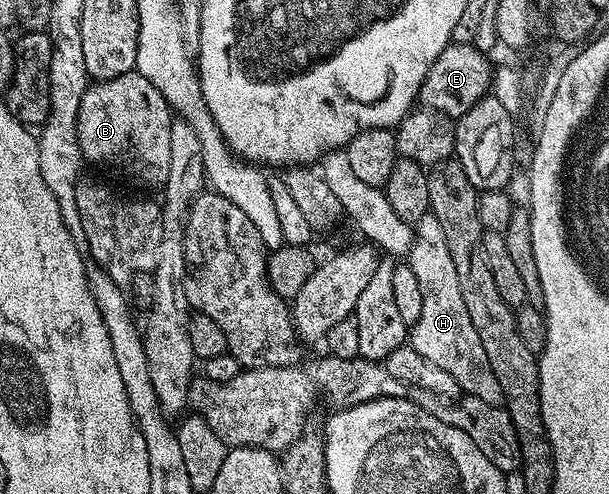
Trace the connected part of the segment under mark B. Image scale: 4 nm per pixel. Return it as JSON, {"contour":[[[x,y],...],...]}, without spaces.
{"contour":[[[127,72],[112,80],[92,83],[81,98],[81,110],[77,118],[77,138],[83,151],[83,159],[88,165],[100,164],[112,168],[119,176],[140,184],[143,188],[155,188],[166,184],[169,174],[169,130],[173,113],[170,106],[161,98],[157,86],[149,78],[138,72]]]}

